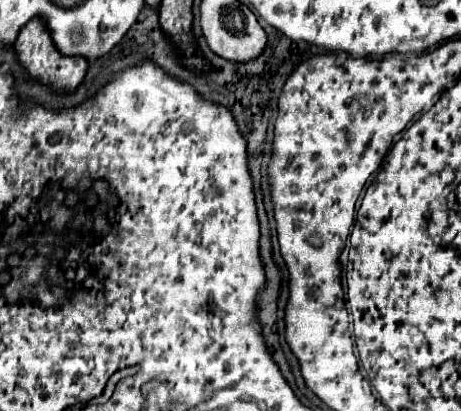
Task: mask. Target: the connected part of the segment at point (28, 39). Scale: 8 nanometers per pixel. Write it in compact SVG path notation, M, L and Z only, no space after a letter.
M32 17L20 31L18 39L16 39L16 51L18 51L18 59L20 63L26 67L28 75L34 79L40 79L42 83L52 85L54 89L76 89L80 85L80 81L84 79L90 63L86 57L82 55L62 55L56 47L56 43L52 41L50 29L46 27L46 23L40 17Z

